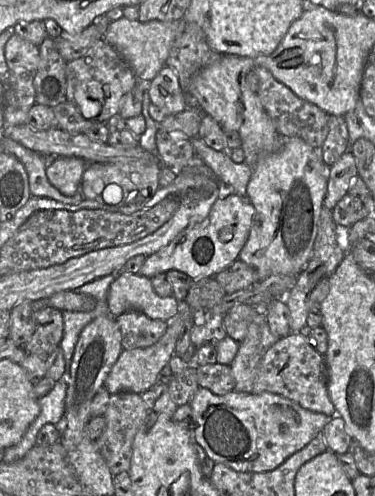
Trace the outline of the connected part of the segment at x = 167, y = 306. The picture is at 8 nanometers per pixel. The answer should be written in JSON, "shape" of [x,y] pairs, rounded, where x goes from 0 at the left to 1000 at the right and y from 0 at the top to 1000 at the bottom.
{"shape":[[[373,552],[312,554],[291,581],[285,599],[288,623],[296,637],[309,639],[347,625],[384,631],[403,643],[451,649],[477,627],[477,611],[459,597],[427,599],[411,587],[400,560]]]}

